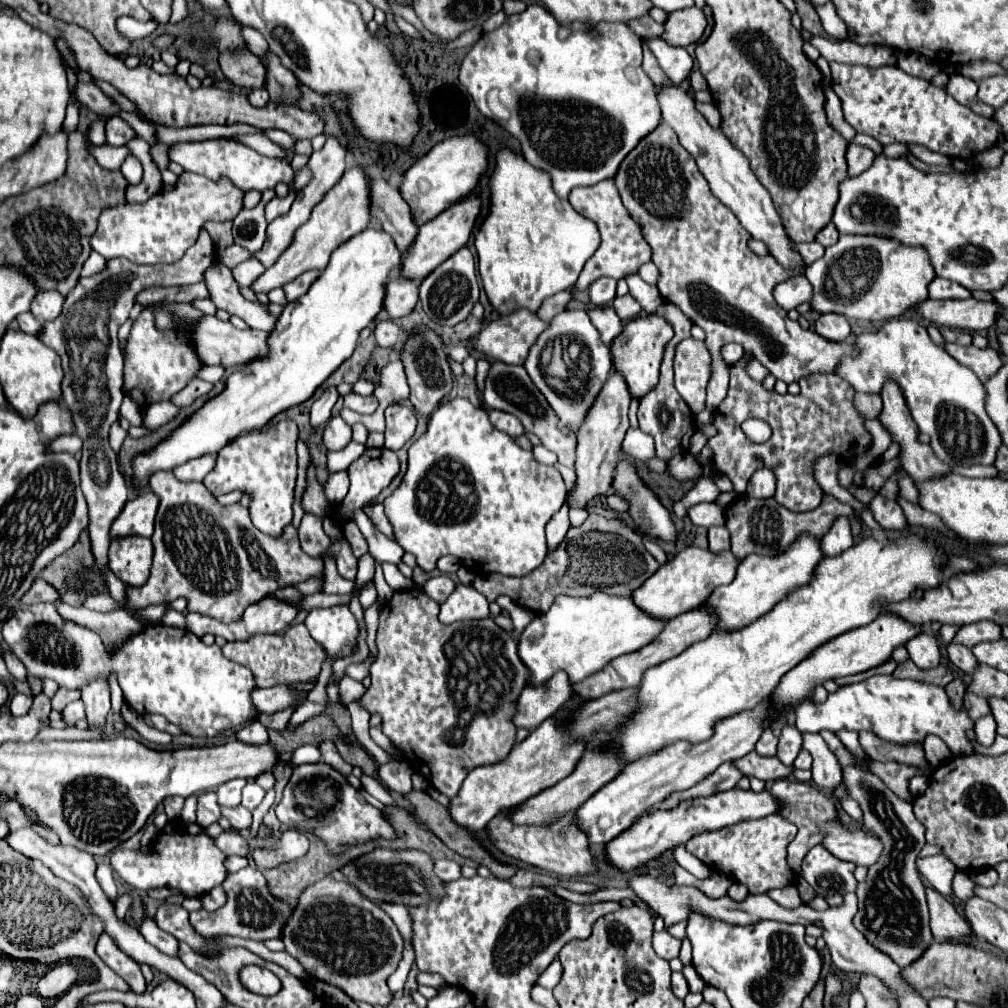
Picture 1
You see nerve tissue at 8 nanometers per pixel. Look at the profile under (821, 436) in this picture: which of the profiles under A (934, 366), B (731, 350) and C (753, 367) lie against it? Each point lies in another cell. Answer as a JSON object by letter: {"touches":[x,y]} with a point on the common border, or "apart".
{"A":{"touches":[845,380]},"B":{"touches":[737,361]},"C":{"touches":[748,374]}}

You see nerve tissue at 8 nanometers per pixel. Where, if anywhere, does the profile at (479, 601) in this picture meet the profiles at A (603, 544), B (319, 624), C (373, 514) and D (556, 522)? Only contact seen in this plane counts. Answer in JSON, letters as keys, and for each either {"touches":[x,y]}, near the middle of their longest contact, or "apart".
{"A":{"touches":[480,592]},"B":"apart","C":"apart","D":"apart"}

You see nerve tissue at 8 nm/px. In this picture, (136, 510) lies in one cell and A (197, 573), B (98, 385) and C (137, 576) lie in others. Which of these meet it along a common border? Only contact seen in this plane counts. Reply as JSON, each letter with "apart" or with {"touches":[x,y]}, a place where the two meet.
{"A":{"touches":[156,512]},"B":{"touches":[115,519]},"C":{"touches":[131,535]}}

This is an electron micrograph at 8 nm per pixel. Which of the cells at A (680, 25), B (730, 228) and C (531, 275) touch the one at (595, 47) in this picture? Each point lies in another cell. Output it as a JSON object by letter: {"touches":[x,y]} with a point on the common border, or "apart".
{"A":"apart","B":{"touches":[634,148]},"C":{"touches":[546,175]}}

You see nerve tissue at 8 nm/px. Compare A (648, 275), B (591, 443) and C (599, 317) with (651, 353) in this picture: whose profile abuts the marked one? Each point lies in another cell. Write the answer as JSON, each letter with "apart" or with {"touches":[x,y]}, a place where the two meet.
{"A":"apart","B":{"touches":[626,382]},"C":{"touches":[616,336]}}

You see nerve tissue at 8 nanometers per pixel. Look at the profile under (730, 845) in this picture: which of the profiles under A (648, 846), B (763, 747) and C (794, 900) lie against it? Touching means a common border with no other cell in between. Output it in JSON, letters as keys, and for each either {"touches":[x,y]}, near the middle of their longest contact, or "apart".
{"A":{"touches":[731,825]},"B":"apart","C":{"touches":[780,887]}}

